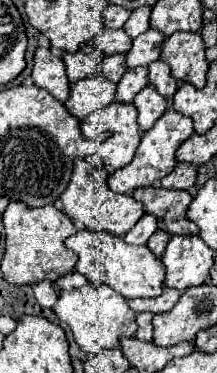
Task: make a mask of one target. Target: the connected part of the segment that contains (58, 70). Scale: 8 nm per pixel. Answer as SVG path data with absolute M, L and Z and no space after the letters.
M37 48L35 66L33 66L33 82L45 90L49 90L59 102L65 102L69 96L69 80L65 74L65 64L61 58L51 54L49 48Z

